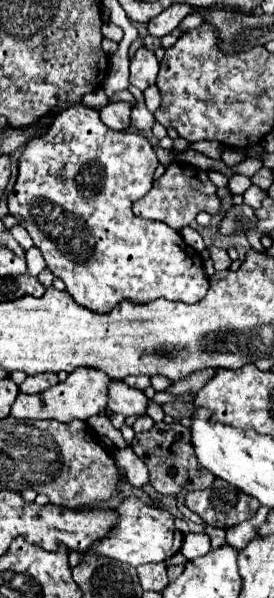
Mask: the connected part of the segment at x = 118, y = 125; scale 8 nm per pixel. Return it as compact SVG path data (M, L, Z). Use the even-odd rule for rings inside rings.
M108 103L104 109L100 109L100 119L104 125L108 125L114 131L126 131L130 129L130 113L132 113L132 103Z

